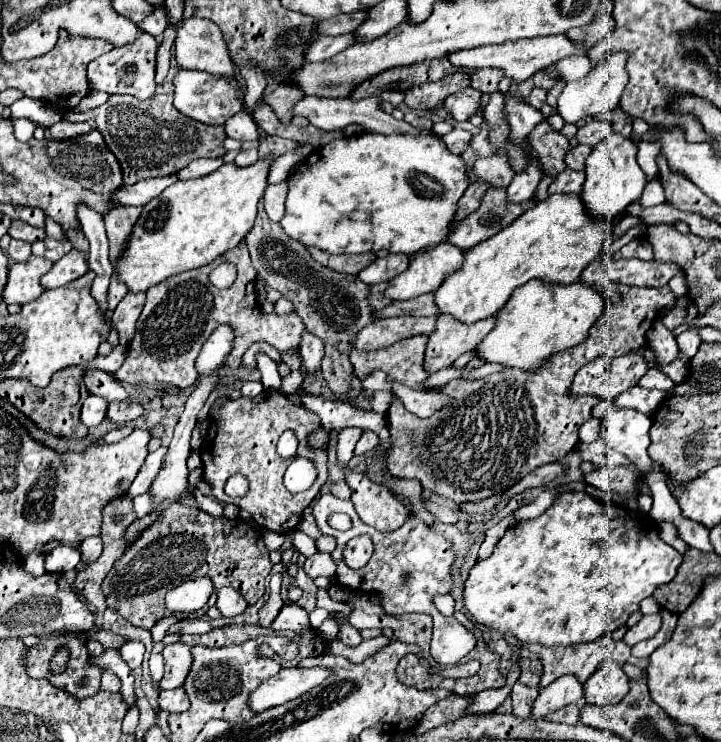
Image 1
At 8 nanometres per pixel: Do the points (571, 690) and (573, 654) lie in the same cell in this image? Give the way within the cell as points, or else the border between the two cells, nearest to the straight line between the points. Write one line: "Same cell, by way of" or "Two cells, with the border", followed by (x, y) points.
Two cells, with the border (539, 690), (549, 687), (550, 683), (553, 683), (556, 679), (569, 674), (574, 675), (583, 684)

